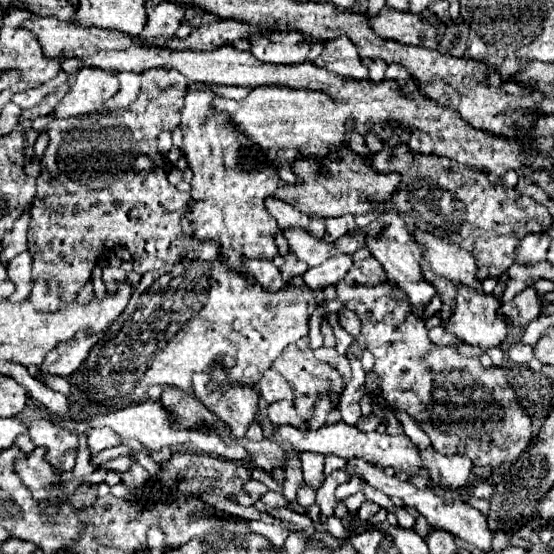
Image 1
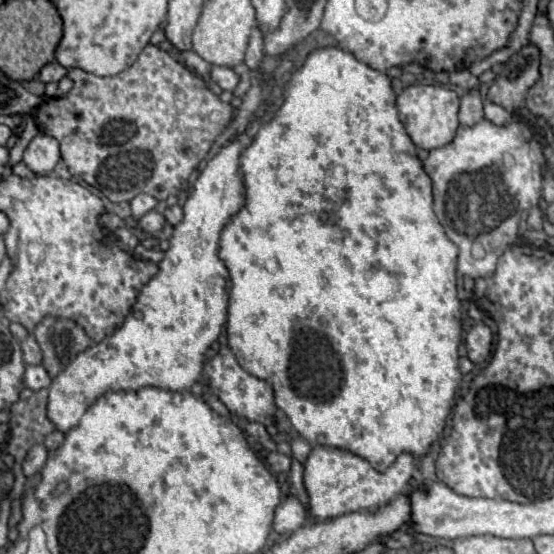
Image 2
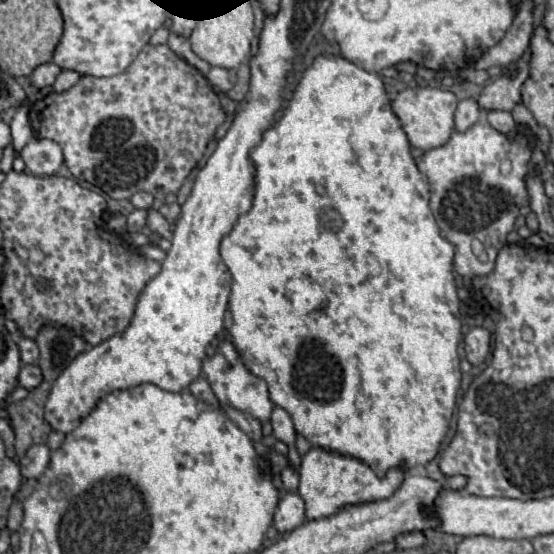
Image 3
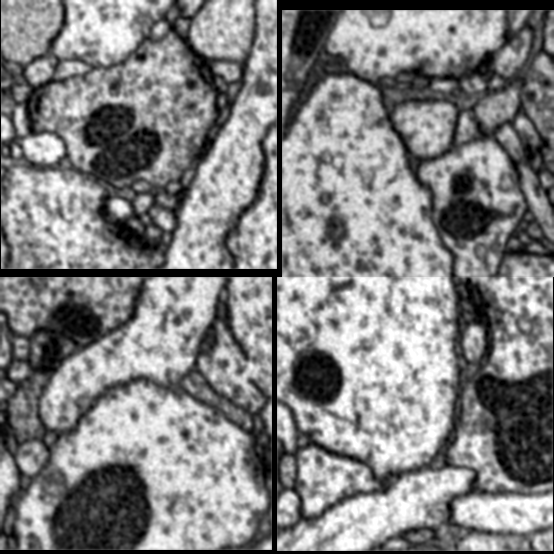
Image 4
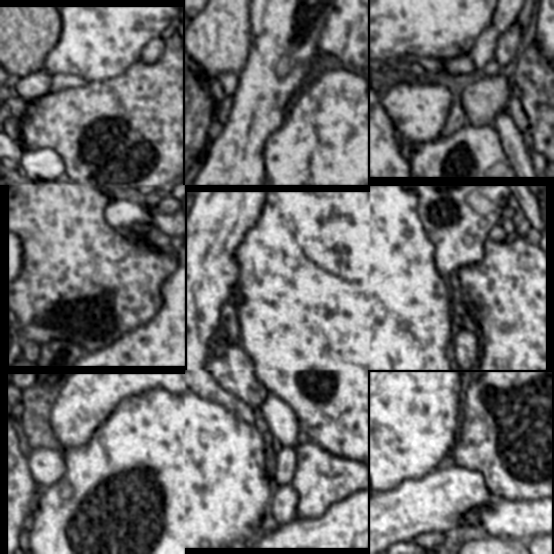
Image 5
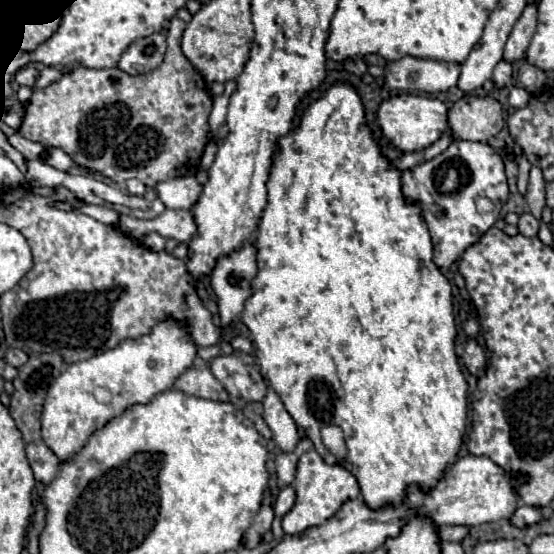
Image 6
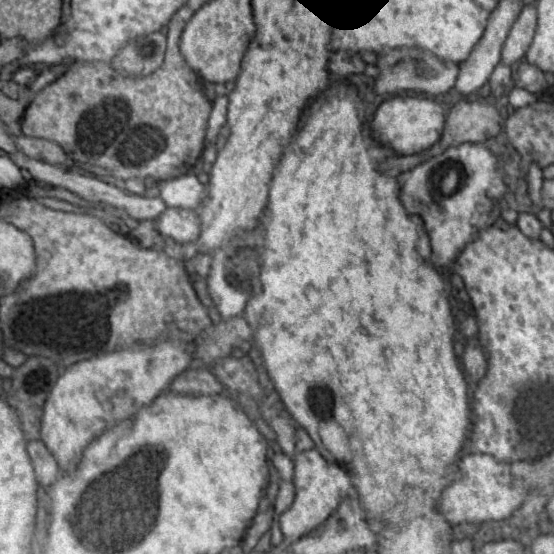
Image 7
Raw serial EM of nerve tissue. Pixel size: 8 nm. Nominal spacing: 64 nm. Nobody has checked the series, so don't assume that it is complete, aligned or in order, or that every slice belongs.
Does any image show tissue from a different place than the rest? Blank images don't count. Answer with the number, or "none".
1

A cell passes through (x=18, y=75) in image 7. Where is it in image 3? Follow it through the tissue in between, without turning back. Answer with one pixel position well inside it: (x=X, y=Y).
(x=45, y=75)

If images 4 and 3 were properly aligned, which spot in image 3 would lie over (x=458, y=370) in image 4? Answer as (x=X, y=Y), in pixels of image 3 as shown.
(x=460, y=374)

